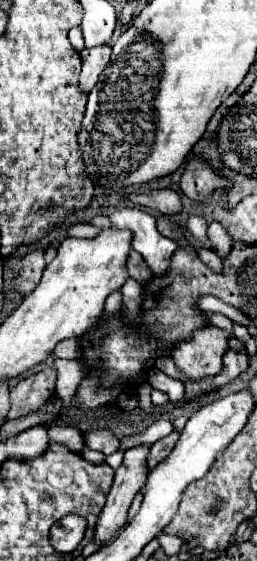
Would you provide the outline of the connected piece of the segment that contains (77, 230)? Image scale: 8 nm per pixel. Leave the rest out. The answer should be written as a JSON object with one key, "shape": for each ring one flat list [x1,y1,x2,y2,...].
{"shape":[[75,224,69,228,69,234,71,236,77,236,77,238,94,238,101,232,97,226,91,226,91,224]]}

